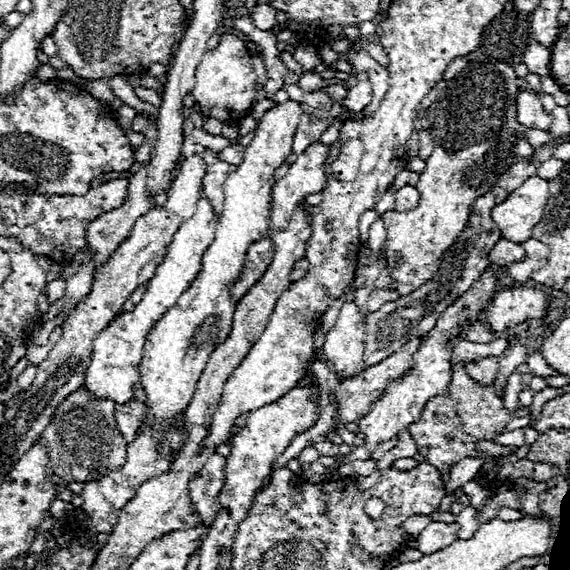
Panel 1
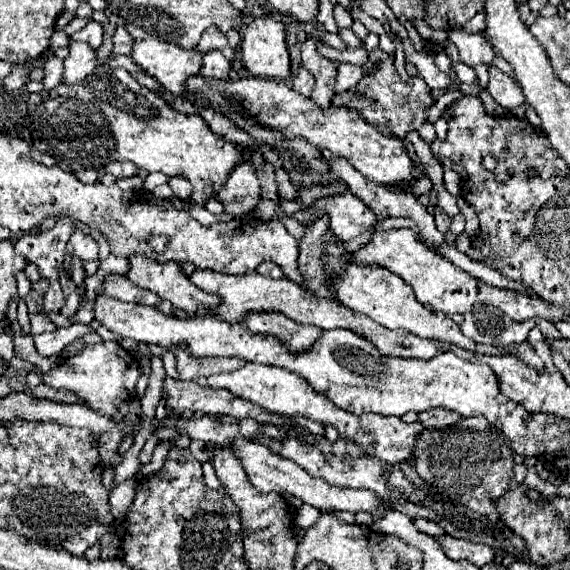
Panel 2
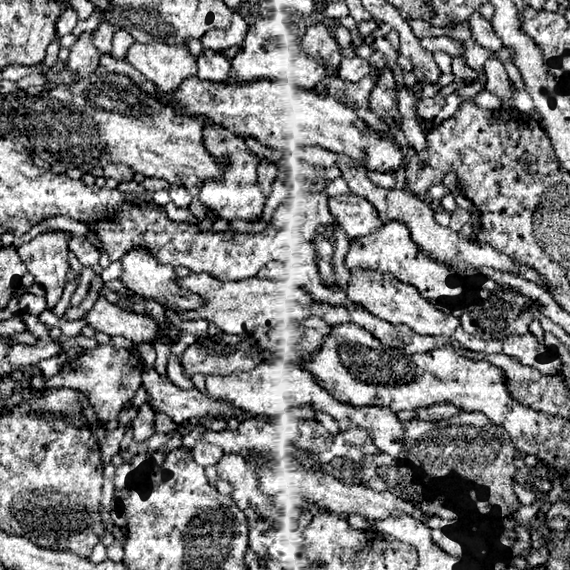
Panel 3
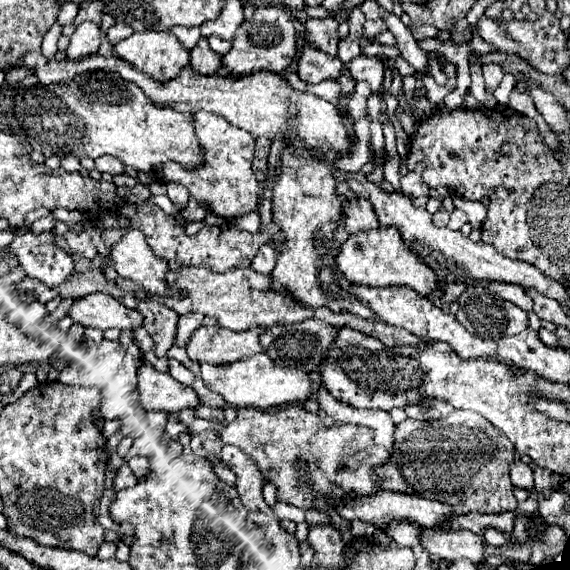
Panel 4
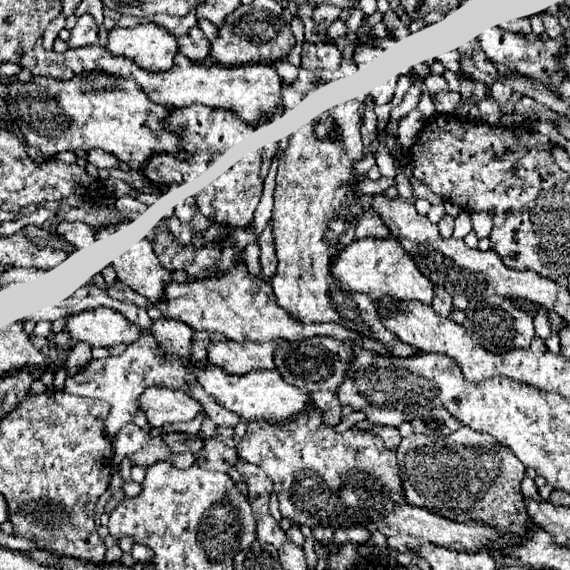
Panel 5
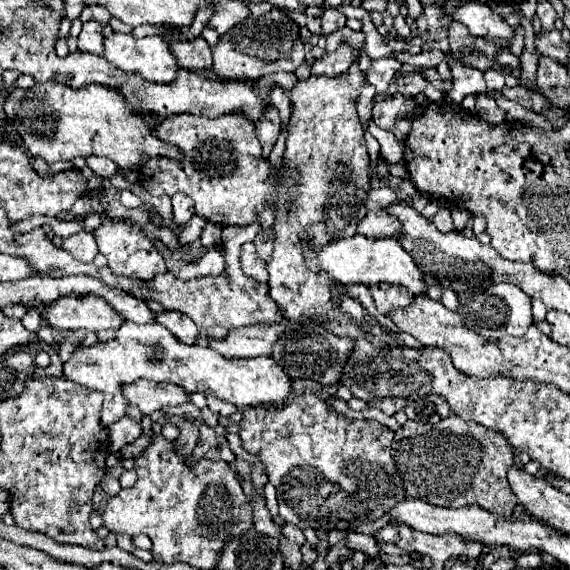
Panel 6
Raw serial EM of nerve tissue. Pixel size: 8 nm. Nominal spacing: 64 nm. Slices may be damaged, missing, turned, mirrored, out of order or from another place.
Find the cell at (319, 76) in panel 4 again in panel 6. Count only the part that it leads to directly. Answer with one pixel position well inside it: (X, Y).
(337, 63)

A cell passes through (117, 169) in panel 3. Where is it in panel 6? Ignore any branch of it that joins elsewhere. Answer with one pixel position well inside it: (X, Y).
(104, 168)

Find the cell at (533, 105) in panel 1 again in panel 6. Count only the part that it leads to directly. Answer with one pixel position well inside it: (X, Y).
(91, 41)

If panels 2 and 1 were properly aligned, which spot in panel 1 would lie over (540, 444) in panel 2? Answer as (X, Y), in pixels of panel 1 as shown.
(86, 510)

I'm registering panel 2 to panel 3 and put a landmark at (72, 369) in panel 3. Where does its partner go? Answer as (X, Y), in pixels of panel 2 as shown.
(72, 365)

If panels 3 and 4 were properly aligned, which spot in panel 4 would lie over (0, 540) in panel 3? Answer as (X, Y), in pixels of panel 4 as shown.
(2, 539)

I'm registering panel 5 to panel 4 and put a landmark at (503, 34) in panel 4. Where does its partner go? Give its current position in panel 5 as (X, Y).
(514, 51)

